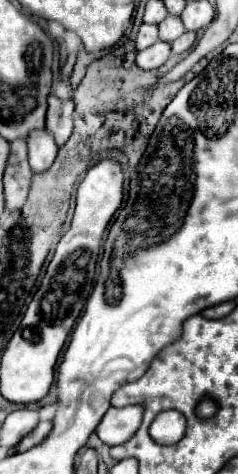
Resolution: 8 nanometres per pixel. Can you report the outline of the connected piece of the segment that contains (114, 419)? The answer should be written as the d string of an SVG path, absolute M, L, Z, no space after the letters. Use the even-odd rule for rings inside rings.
M139 405L121 407L121 409L111 407L105 413L105 417L101 419L95 433L107 445L125 443L129 437L133 437L133 433L140 427L143 411L143 407Z

